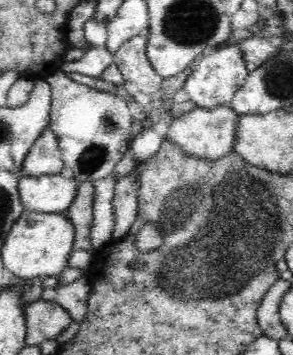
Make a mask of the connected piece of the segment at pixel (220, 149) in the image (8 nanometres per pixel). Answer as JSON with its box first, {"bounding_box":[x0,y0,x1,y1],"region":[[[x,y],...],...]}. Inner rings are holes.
{"bounding_box":[166,105,238,160],"region":[[[229,105],[215,109],[195,108],[172,120],[166,140],[175,144],[177,150],[181,150],[184,154],[217,160],[235,151],[235,143],[238,141],[238,116]]]}

